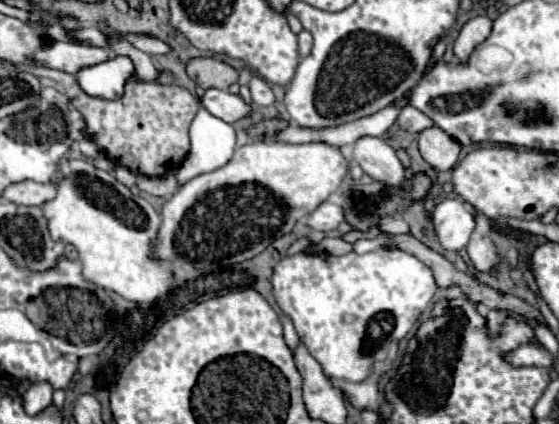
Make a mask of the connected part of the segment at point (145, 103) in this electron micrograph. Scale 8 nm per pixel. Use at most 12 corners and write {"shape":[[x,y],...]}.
{"shape":[[50,68],[88,138],[136,174],[174,174],[190,150],[198,98],[128,82],[92,98]]}

